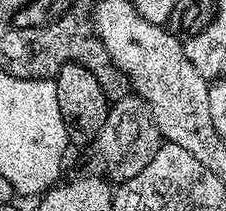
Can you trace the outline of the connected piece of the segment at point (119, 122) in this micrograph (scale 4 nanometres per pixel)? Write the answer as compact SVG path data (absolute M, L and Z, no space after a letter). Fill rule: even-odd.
M128 93L122 100L111 103L106 116L106 124L98 132L94 149L100 158L104 158L103 177L107 178L109 183L119 184L126 180L138 176L150 160L154 160L158 148L162 145L160 129L148 108L137 94Z

